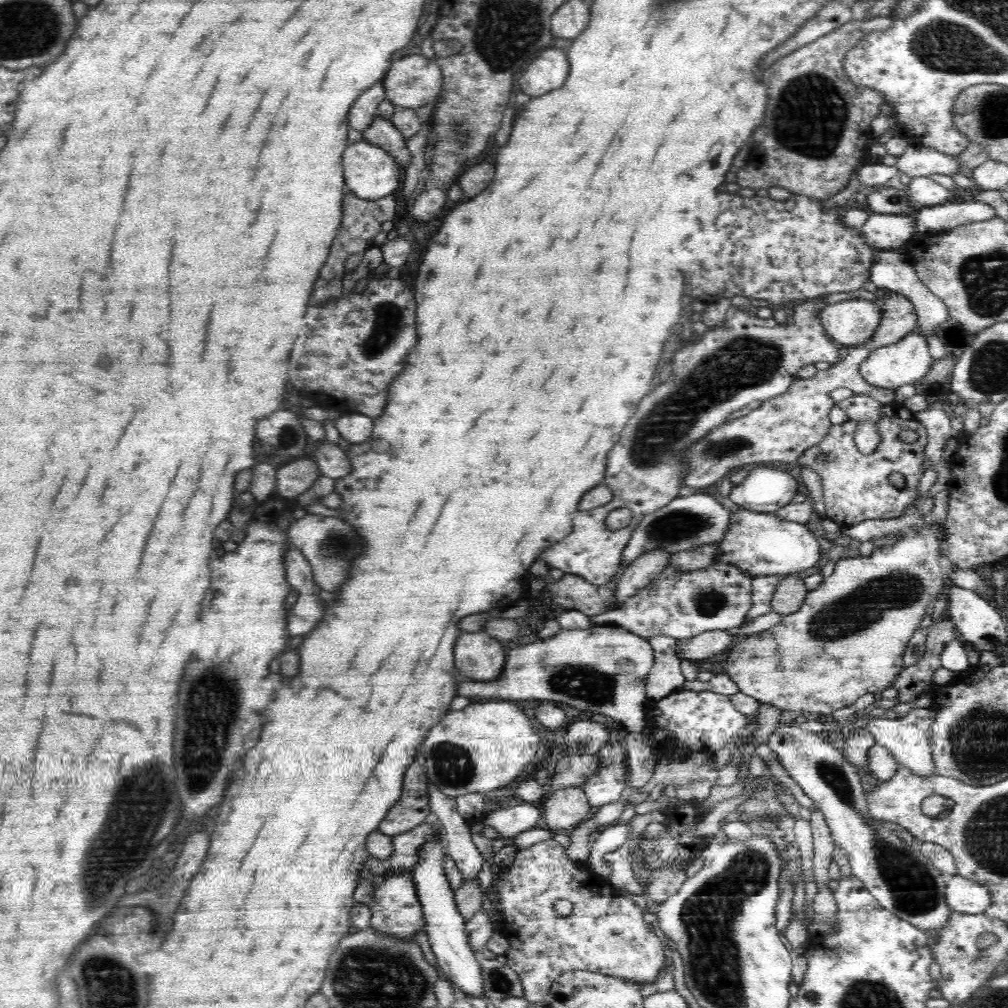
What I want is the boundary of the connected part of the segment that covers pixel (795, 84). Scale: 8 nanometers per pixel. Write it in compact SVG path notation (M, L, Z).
M892 15L852 20L814 42L798 47L762 72L760 80L768 86L768 106L762 126L758 126L750 138L752 152L745 165L737 171L737 182L744 192L752 193L758 188L768 190L780 185L791 193L808 195L824 202L848 186L852 172L856 174L869 160L868 148L874 140L870 124L881 114L884 97L876 90L852 84L844 70L843 60L848 50L869 32L887 29L892 23Z

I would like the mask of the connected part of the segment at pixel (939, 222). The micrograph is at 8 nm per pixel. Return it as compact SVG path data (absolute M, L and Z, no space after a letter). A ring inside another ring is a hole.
M950 201L942 205L920 207L914 229L916 233L947 231L964 224L991 220L996 213L991 205L979 201Z

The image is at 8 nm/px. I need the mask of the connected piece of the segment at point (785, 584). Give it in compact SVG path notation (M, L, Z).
M790 573L780 580L778 590L774 592L771 608L782 616L796 612L809 592L806 589L803 579L794 573Z

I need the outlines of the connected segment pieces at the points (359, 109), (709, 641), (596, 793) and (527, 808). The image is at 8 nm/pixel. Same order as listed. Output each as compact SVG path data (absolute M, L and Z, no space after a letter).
M382 82L368 88L364 94L360 94L360 98L350 108L348 126L357 131L366 130L377 115L378 106L384 102L385 97L386 90Z
M710 630L693 638L680 640L679 645L675 648L675 653L681 660L703 661L706 658L712 658L716 654L723 652L727 646L734 642L734 638L738 636L730 636L724 630Z
M623 729L610 731L610 742L594 754L600 759L600 768L580 786L590 806L599 807L620 801L627 794L625 736L626 731Z
M517 801L510 807L492 811L481 820L485 827L493 828L499 836L499 843L511 842L521 832L535 828L542 819L542 810L532 803Z

